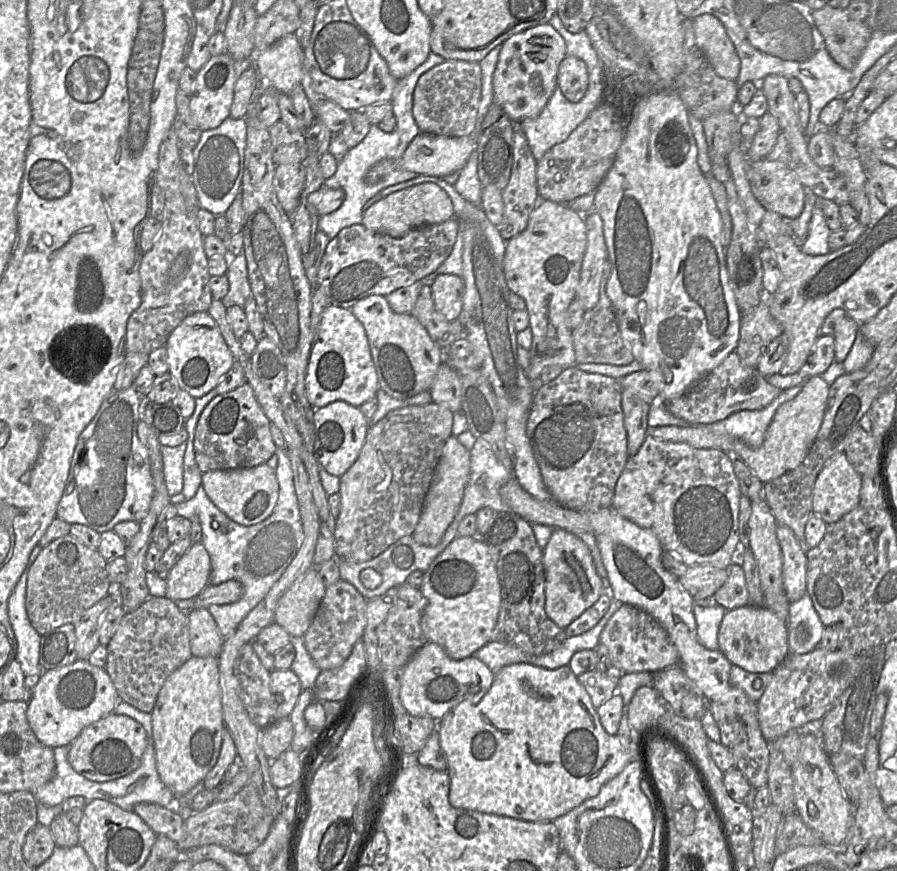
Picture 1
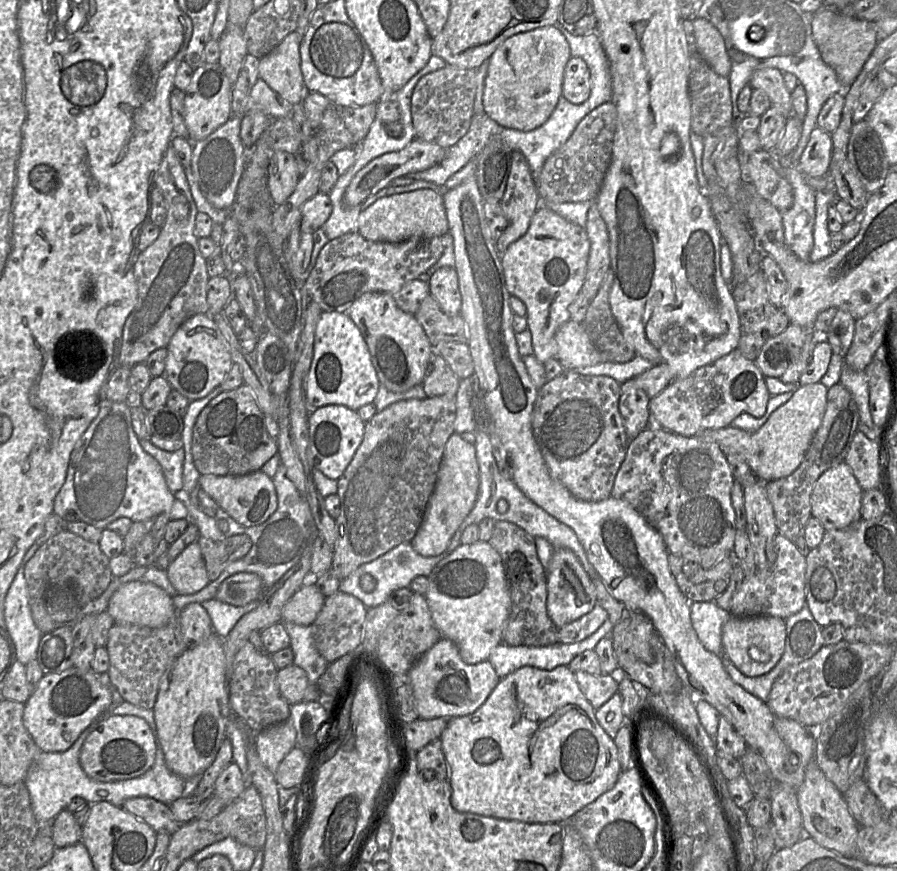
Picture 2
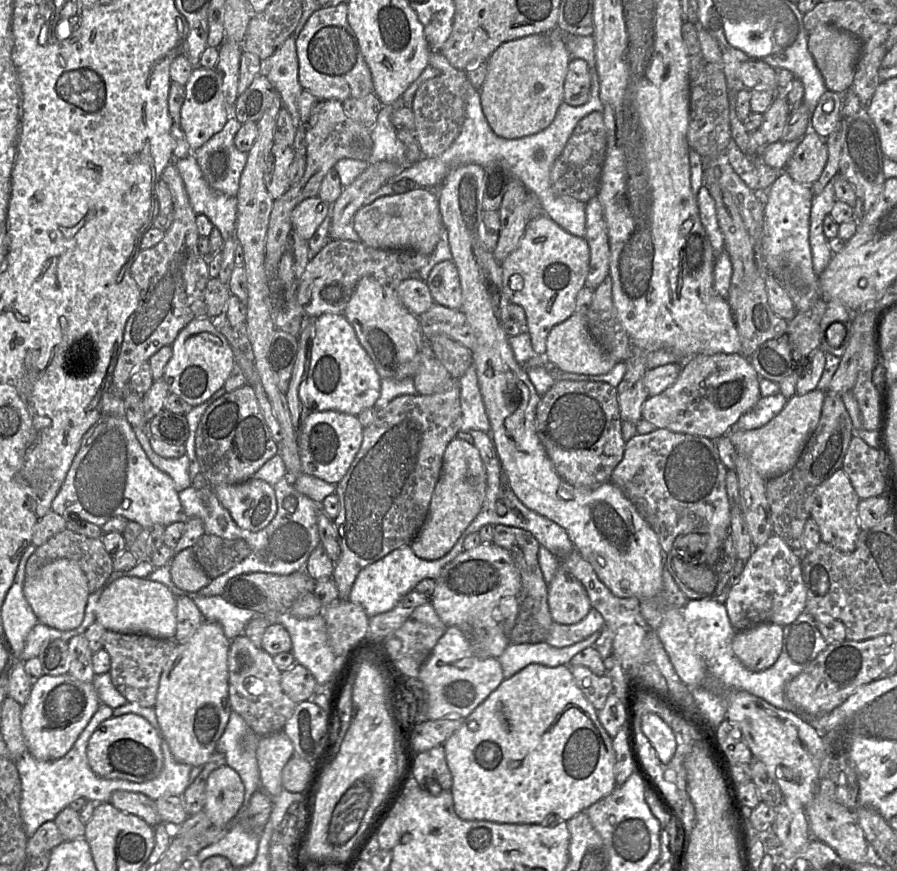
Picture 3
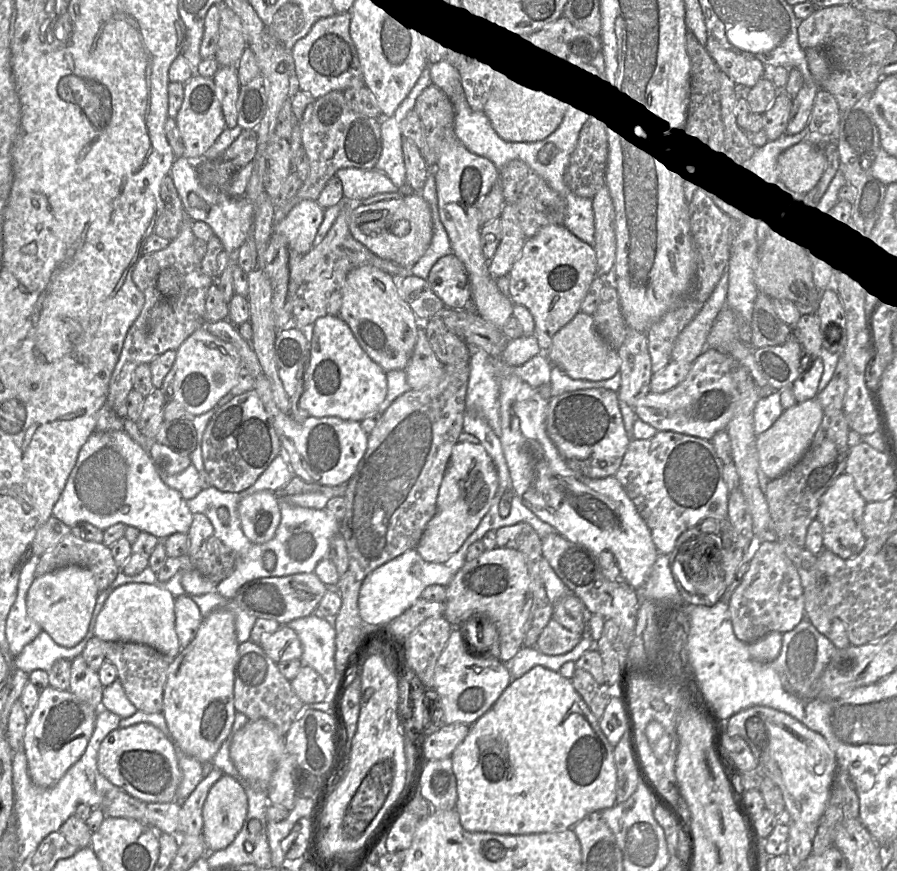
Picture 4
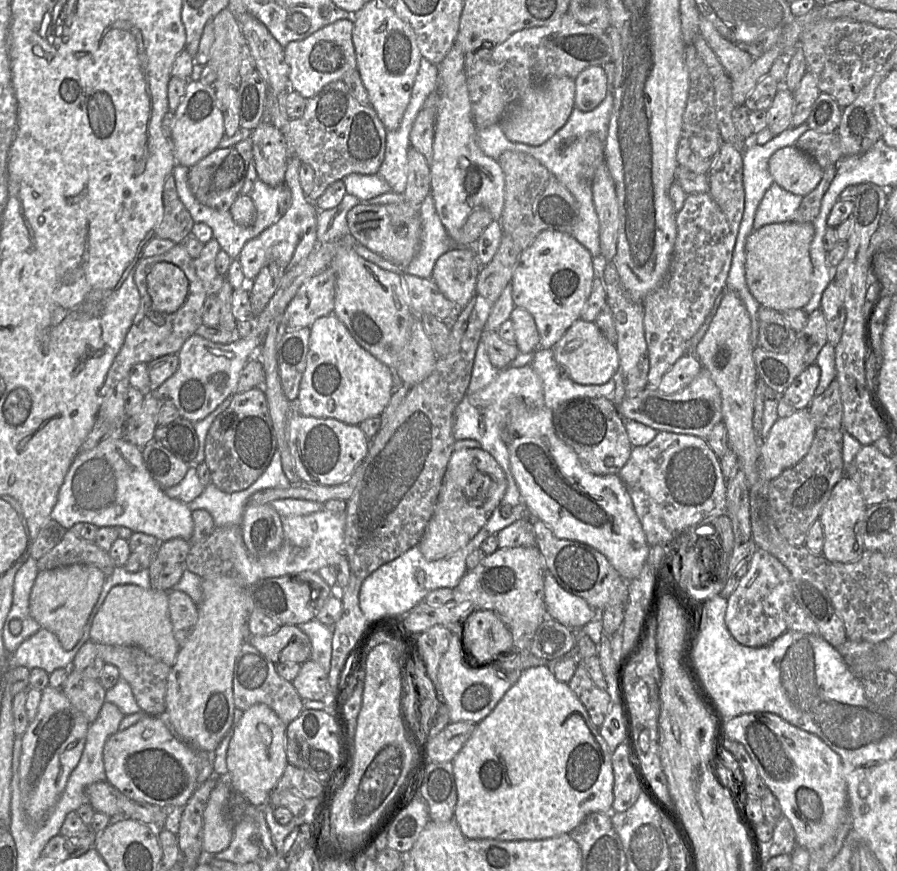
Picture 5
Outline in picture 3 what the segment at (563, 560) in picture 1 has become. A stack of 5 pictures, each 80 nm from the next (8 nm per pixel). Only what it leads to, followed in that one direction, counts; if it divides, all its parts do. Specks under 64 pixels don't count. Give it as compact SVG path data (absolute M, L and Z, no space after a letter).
M560 560L557 572L548 584L548 607L553 622L563 625L573 625L580 622L592 608L583 585L567 572L566 567L561 566Z

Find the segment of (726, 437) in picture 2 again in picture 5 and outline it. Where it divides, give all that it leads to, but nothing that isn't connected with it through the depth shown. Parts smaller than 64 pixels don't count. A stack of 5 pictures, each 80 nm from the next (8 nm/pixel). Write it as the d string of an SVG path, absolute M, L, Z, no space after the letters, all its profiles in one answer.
M808 408L795 410L790 416L778 418L767 438L760 442L760 477L764 476L771 481L779 477L786 469L799 463L810 449L816 429Z

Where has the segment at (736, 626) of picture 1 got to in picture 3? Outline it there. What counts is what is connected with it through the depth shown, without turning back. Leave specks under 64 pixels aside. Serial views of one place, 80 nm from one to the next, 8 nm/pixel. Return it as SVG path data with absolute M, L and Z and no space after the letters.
M762 623L750 629L736 631L732 649L747 669L763 671L778 660L782 651L783 635L783 626Z

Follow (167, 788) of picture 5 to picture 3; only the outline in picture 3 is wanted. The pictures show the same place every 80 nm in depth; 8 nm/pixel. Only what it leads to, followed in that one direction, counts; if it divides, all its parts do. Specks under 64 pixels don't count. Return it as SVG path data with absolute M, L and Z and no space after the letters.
M129 713L103 721L89 738L86 755L91 770L101 778L144 783L156 778L163 768L161 742L160 731L156 731L143 717Z

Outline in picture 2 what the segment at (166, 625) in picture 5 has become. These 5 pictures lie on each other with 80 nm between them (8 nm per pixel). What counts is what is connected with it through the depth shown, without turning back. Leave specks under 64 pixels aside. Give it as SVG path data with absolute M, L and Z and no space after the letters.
M144 580L121 585L110 597L106 611L115 623L148 628L166 626L178 612L169 594Z

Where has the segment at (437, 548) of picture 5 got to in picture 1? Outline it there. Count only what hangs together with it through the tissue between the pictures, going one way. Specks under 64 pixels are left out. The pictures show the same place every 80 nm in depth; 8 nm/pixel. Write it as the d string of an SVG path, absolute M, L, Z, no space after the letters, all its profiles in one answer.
M451 435L442 448L441 457L424 500L419 522L412 534L418 544L428 547L439 544L460 507L469 476L470 451L458 441L456 436Z

